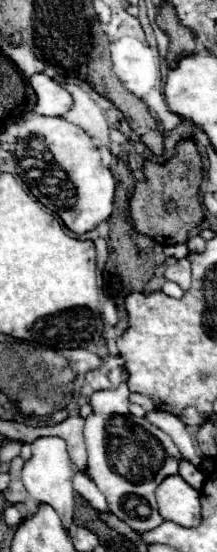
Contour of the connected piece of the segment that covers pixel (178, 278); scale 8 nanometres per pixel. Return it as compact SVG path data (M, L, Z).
M187 258L177 260L173 266L169 266L165 270L165 278L179 284L183 290L187 290L191 286L191 264Z

